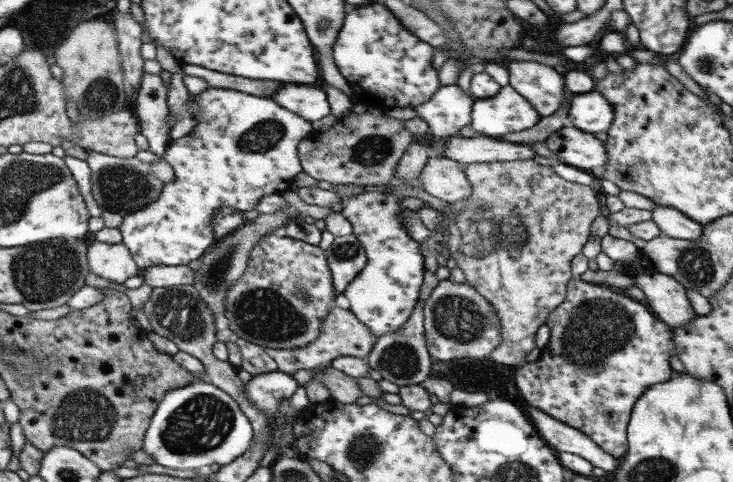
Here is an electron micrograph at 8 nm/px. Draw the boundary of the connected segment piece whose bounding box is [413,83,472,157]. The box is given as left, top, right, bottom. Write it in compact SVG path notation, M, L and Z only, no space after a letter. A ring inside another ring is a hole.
M456 83L450 85L441 85L433 94L432 97L425 103L413 108L419 118L423 119L428 126L429 132L433 136L431 143L431 155L440 156L440 148L447 137L459 135L460 128L467 126L470 123L472 98Z

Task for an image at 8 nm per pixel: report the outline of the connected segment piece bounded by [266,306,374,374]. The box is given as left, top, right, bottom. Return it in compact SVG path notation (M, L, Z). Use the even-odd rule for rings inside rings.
M333 306L328 315L322 319L318 337L307 346L297 348L270 349L268 355L276 362L277 371L293 374L296 370L309 370L319 366L328 366L338 356L356 356L365 358L374 343L371 331L356 319L349 309Z

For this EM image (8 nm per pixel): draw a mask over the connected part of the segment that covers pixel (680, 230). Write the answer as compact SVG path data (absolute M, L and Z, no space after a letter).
M656 205L650 219L665 236L694 241L701 234L701 225L671 207Z

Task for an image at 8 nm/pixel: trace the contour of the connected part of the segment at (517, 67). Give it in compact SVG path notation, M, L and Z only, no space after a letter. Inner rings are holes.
M537 62L507 64L508 85L515 89L541 116L553 114L563 101L564 78L553 68Z

